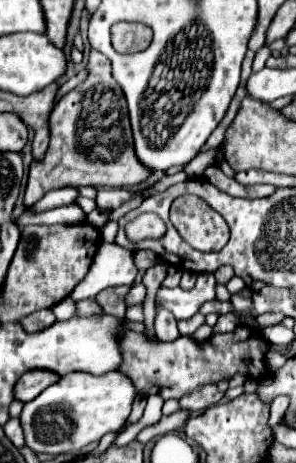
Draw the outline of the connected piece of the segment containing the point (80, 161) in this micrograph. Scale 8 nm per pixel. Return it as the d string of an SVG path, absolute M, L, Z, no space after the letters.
M90 49L86 71L88 77L78 87L68 91L50 115L50 147L44 161L31 162L24 207L34 205L48 191L60 187L128 187L150 177L150 171L134 155L128 107L120 85L110 73L108 57L96 49Z

